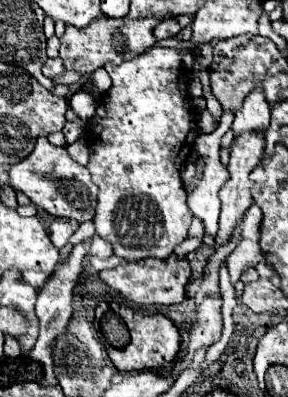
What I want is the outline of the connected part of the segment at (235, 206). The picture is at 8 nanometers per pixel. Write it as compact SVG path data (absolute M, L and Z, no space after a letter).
M264 133L260 135L242 135L240 139L234 139L232 147L230 147L230 163L228 163L228 171L230 171L230 179L228 183L220 189L220 199L222 199L222 213L220 213L220 231L216 235L216 243L226 243L232 235L234 225L238 223L238 219L248 211L248 207L252 205L252 181L250 181L250 171L260 163L260 155L264 151Z

